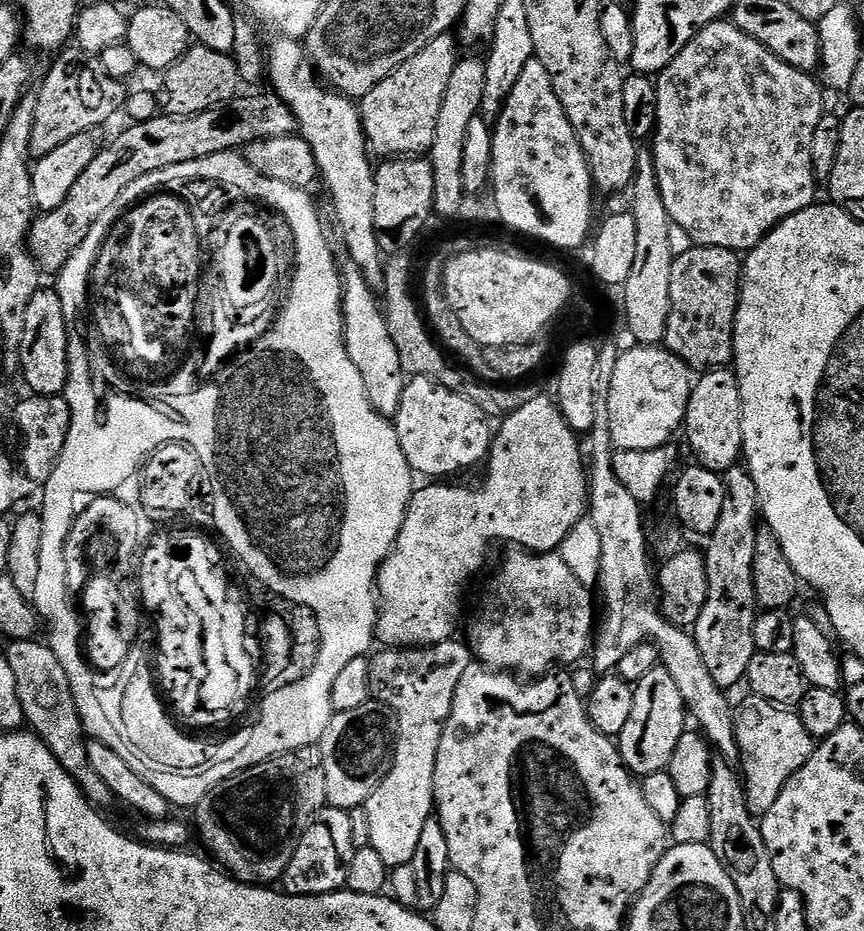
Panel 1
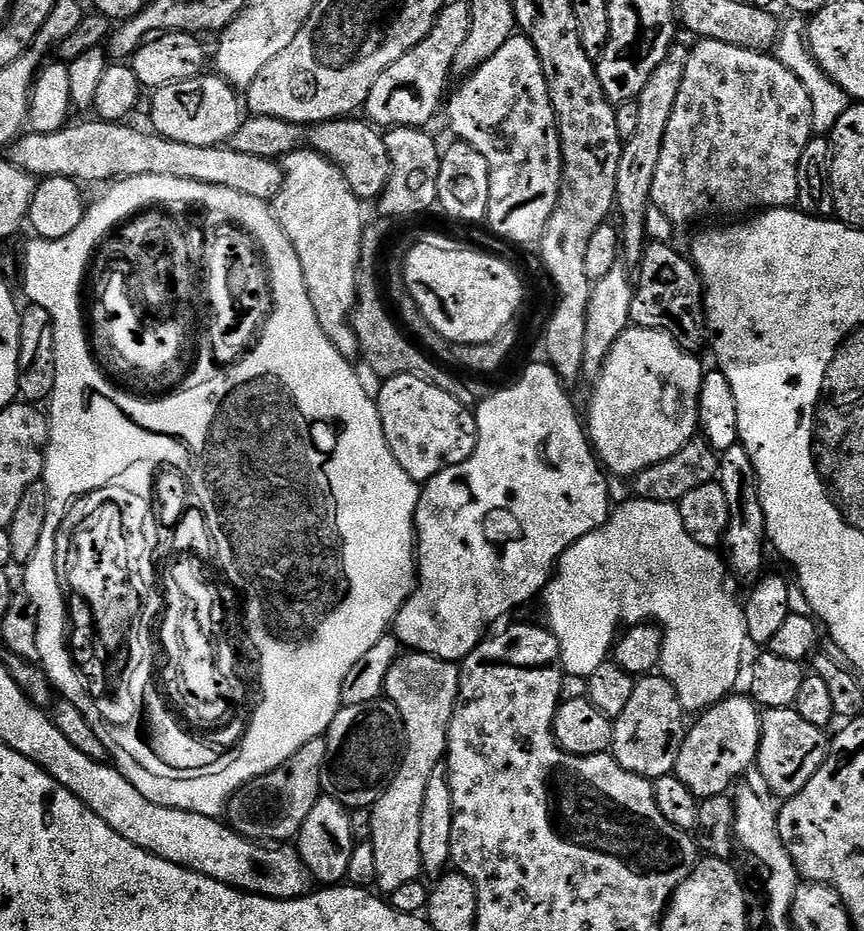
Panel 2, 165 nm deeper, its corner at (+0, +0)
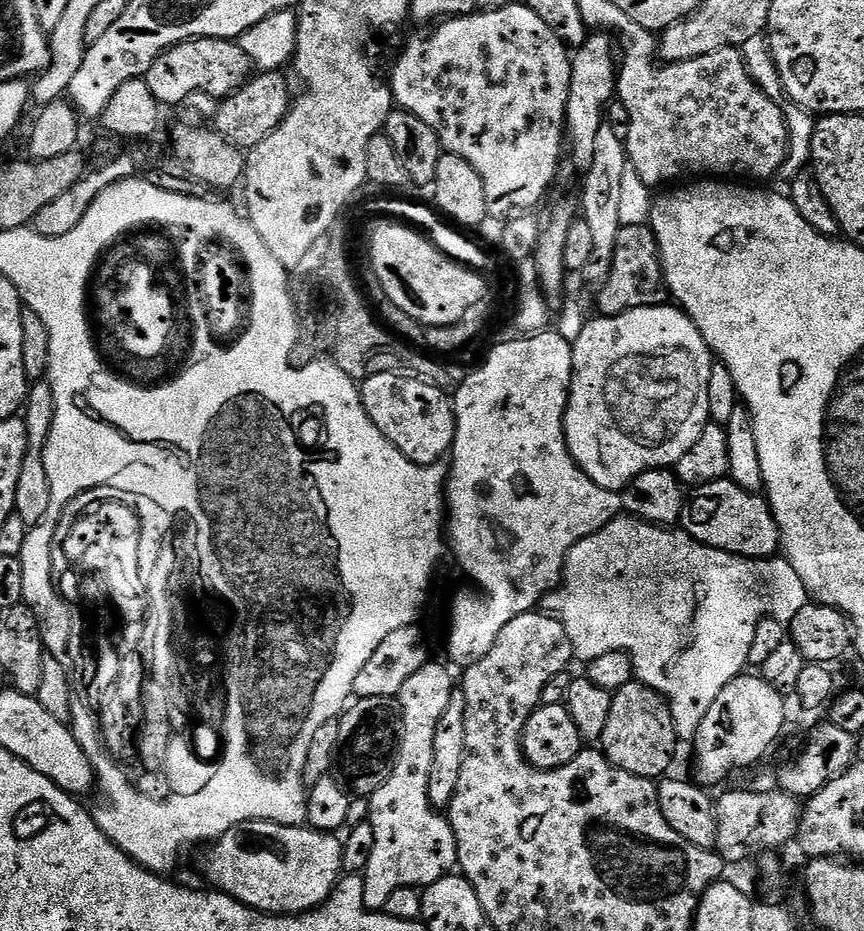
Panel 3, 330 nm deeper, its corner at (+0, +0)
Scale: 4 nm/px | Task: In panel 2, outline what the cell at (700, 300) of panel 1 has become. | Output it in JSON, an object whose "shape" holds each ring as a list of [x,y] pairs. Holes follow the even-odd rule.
{"shape":[[[649,243],[640,257],[640,277],[635,277],[630,321],[638,328],[653,328],[670,334],[686,352],[699,353],[706,344],[704,322],[704,284],[687,255],[675,252],[668,244]]]}

